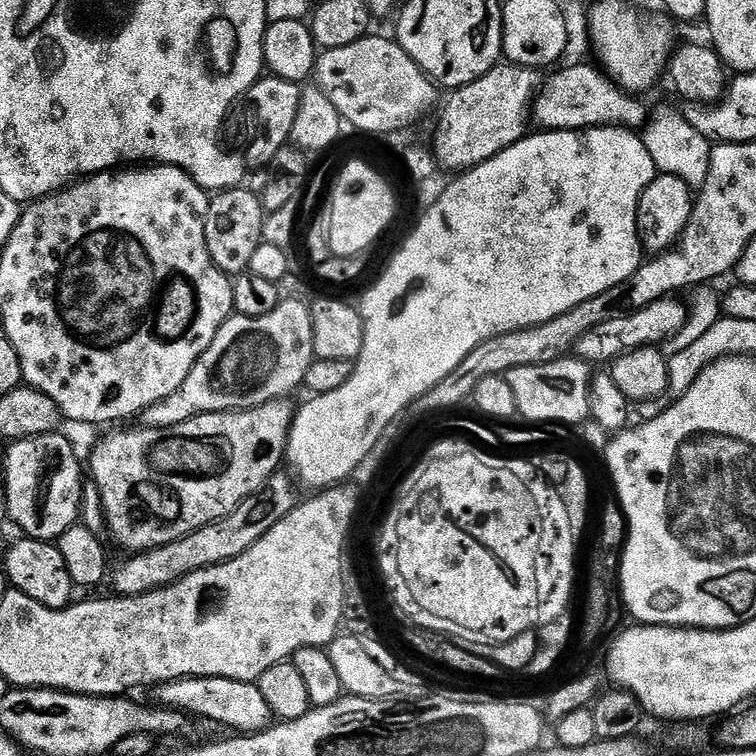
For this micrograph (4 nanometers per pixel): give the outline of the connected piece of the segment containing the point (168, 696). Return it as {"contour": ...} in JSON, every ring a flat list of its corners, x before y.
{"contour":[[193,676,191,680,173,680,171,684,165,684,159,689,160,700,165,709,175,710,177,712,183,712,187,715,196,717,196,716,205,716,208,719,214,719,215,722,223,724,225,729,232,730,232,728,237,728,236,732,240,734,255,734,258,732,267,732,269,728,273,727,274,724,274,715,270,708,270,703,263,697,262,690,260,689,259,683,253,682,247,684,241,680,227,680,226,678,210,678,209,676]]}

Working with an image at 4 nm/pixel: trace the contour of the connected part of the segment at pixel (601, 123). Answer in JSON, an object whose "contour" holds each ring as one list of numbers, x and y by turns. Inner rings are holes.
{"contour":[[570,66,568,68,561,67,557,69,556,74,552,75,543,83,540,95,533,103,533,117,542,123,543,129,549,131,583,131,585,128,619,126,631,128,633,130,643,127,649,119,649,109,638,100,637,97,624,92,623,89,617,87,611,79,598,68,597,70,590,66]]}

